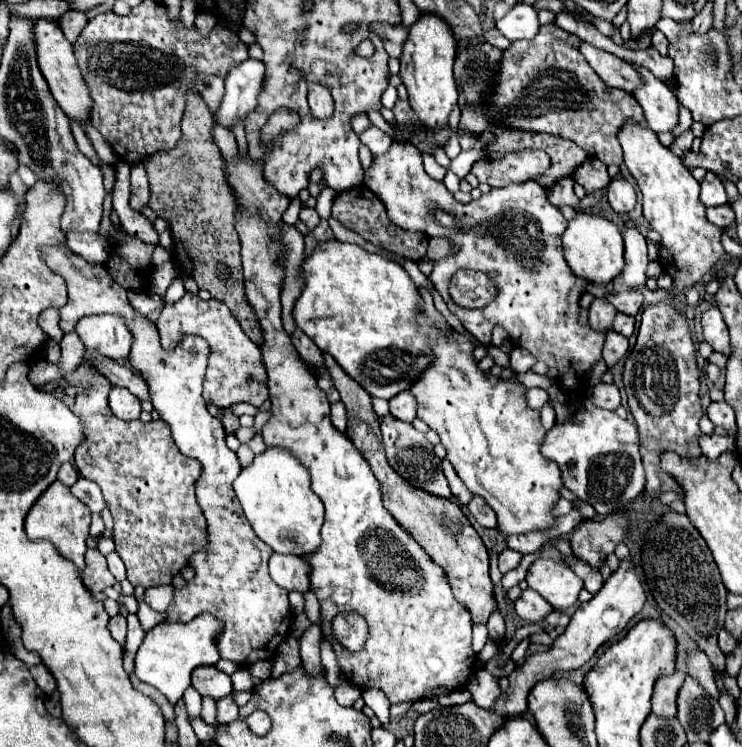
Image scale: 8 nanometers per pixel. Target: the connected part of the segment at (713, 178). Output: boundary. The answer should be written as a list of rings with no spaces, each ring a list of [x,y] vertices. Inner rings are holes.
[[[708,172],[706,176],[704,176],[704,180],[702,180],[702,192],[700,192],[700,202],[704,204],[704,206],[722,206],[722,204],[726,204],[726,190],[724,190],[724,184],[722,184],[722,180],[716,176],[716,174],[712,174],[712,172]]]

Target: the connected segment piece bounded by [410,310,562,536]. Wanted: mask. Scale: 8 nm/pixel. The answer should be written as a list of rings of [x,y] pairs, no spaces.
[[[424,310],[418,318],[418,324],[422,332],[428,334],[428,346],[434,356],[434,364],[426,372],[422,372],[418,384],[410,388],[414,398],[418,398],[416,416],[438,432],[440,444],[446,448],[446,458],[450,460],[462,482],[468,486],[468,490],[482,496],[496,512],[500,532],[512,536],[552,526],[556,522],[556,518],[552,516],[552,508],[560,498],[558,490],[562,488],[562,476],[558,464],[540,454],[540,444],[546,430],[540,424],[540,412],[532,410],[526,404],[526,388],[518,380],[504,380],[492,376],[490,372],[482,372],[478,368],[478,360],[474,358],[476,346],[470,342],[470,338],[458,332],[446,334],[436,326],[434,320],[426,316]]]

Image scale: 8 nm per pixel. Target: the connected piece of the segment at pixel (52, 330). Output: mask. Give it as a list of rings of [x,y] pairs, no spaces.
[[[49,308],[43,311],[38,319],[38,324],[40,324],[40,328],[46,332],[46,336],[48,338],[54,338],[54,340],[62,340],[62,330],[60,330],[60,326],[58,326],[58,318],[59,312],[57,308]]]

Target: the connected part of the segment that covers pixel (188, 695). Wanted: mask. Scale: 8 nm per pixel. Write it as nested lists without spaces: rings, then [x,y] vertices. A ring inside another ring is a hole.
[[[192,686],[184,692],[184,700],[186,700],[186,706],[188,706],[188,712],[190,712],[190,714],[198,714],[198,712],[200,712],[202,696],[200,696]]]

